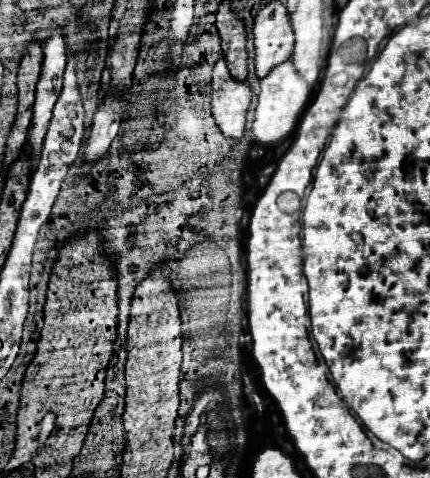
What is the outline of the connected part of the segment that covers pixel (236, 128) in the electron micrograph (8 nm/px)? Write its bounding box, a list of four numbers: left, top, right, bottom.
[212,55,252,139]

